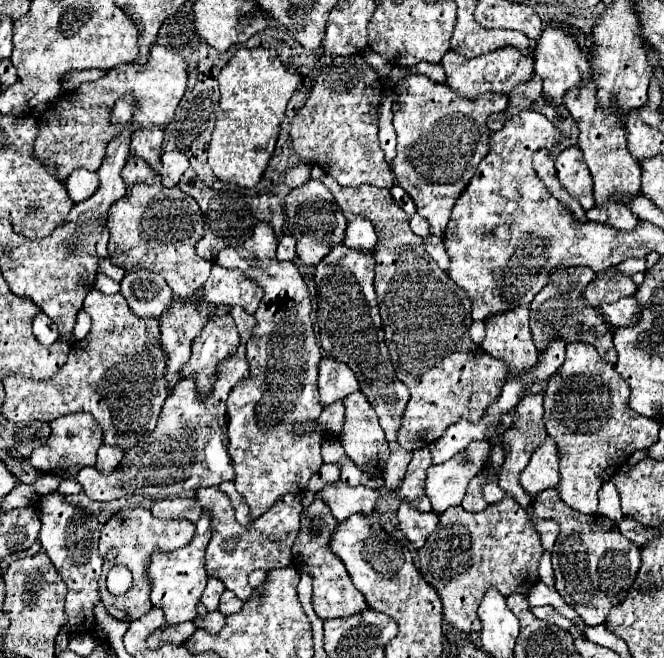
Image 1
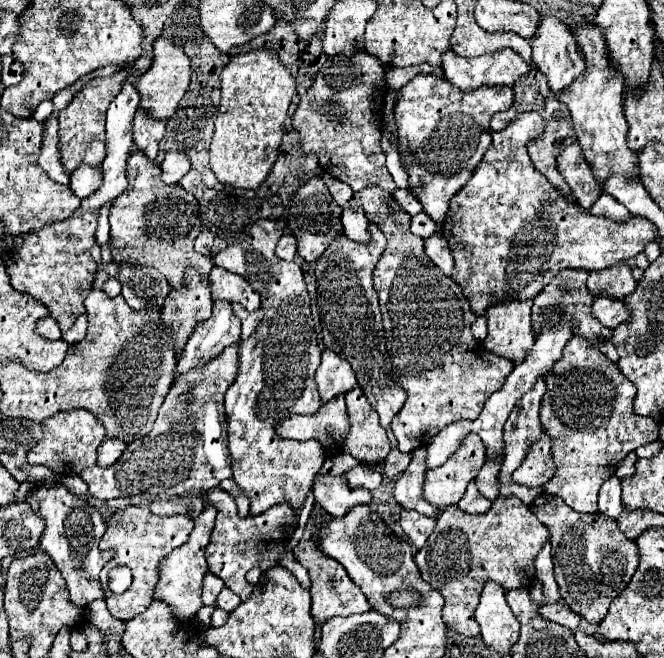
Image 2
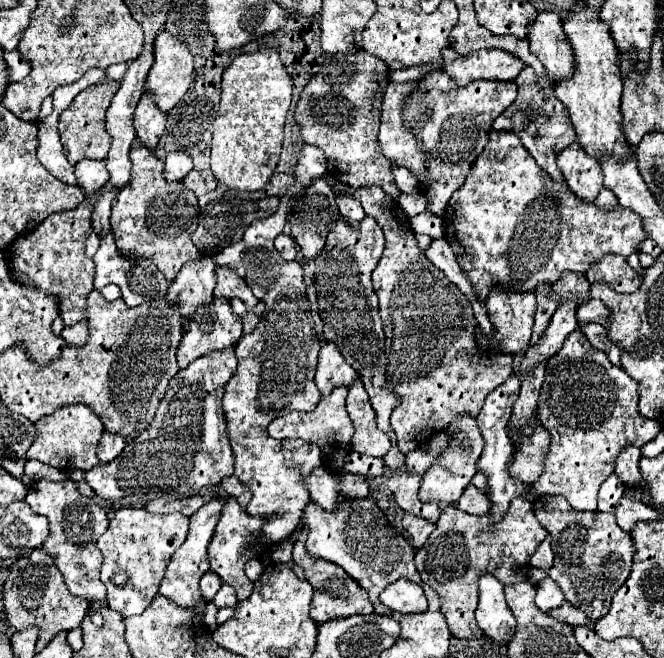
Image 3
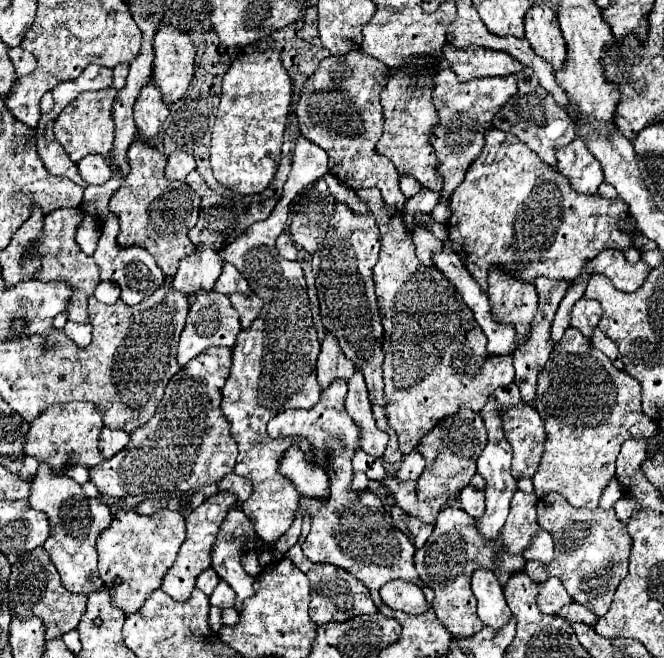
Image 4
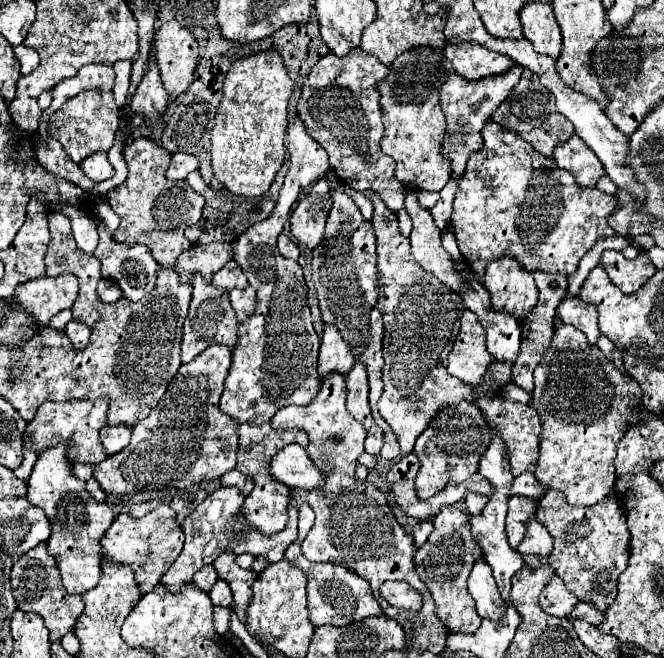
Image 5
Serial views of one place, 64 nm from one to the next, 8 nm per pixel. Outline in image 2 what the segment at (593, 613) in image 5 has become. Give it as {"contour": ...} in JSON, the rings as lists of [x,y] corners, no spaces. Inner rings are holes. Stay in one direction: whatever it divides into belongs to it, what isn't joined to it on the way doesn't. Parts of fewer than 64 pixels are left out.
{"contour":[[[564,602],[540,606],[538,612],[540,612],[540,616],[544,616],[546,620],[556,622],[556,624],[560,624],[560,626],[566,626],[566,628],[570,628],[570,630],[576,630],[578,624],[580,624],[580,620],[582,620],[582,618],[580,618],[578,614],[574,614]]]}

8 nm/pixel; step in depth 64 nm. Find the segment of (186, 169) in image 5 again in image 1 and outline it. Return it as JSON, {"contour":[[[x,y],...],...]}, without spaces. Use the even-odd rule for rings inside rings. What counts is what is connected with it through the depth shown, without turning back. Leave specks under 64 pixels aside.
{"contour":[[[164,152],[162,154],[162,168],[160,168],[160,176],[162,176],[162,184],[166,188],[172,188],[178,184],[180,176],[186,172],[188,168],[188,158],[182,152]]]}

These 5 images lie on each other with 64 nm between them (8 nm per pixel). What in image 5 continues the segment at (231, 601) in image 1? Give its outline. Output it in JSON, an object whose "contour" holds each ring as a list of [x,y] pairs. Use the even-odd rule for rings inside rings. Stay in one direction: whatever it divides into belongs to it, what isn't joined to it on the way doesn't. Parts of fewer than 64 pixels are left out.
{"contour":[[[218,580],[212,586],[210,598],[212,598],[212,604],[214,606],[226,606],[226,608],[232,606],[232,590],[230,590],[230,586],[224,580]]]}

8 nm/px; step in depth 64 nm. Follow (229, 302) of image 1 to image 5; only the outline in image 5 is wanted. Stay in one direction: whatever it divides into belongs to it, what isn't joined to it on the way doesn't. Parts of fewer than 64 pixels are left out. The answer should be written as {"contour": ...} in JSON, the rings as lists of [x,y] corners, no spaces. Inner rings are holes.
{"contour":[[[230,260],[222,270],[218,270],[212,278],[212,284],[216,288],[220,288],[222,292],[230,292],[234,288],[246,288],[248,280],[244,276],[244,272],[234,264],[234,260]]]}

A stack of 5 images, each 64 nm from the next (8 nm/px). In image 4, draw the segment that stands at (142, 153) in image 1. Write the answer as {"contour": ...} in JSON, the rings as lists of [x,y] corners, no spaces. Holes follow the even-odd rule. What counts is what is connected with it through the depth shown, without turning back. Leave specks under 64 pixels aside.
{"contour":[[[148,82],[134,104],[134,120],[138,132],[148,140],[154,138],[160,132],[166,116],[168,116],[168,108],[162,102],[160,90],[154,86],[154,82]]]}

